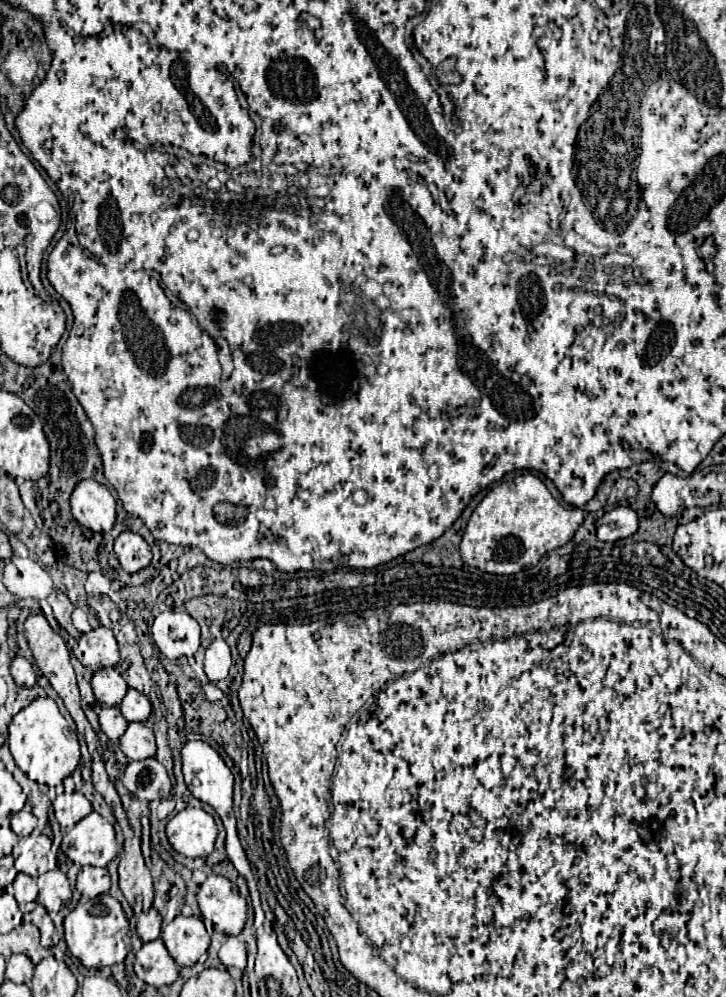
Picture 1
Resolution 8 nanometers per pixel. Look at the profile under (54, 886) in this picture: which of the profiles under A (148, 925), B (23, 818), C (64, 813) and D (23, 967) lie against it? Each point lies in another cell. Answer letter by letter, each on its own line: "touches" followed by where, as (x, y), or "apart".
A: apart
B: apart
C: apart
D: apart

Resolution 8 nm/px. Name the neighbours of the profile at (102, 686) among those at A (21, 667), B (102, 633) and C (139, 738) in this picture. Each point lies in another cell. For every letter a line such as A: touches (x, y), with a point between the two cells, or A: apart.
A: apart
B: touches (104, 667)
C: apart

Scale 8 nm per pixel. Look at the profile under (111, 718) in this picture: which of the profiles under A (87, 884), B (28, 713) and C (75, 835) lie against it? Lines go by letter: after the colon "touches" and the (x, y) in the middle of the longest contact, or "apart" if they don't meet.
A: apart
B: apart
C: apart

